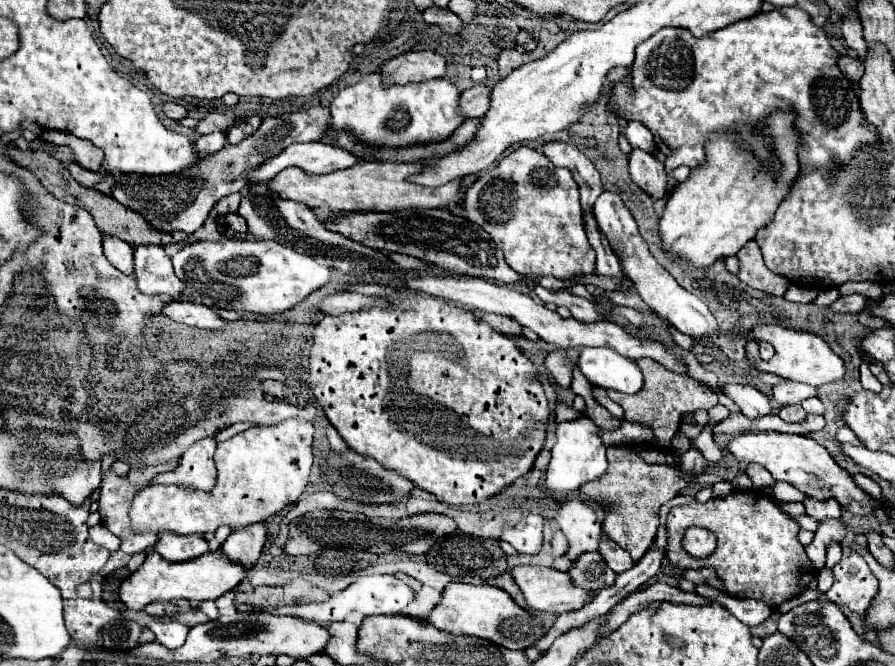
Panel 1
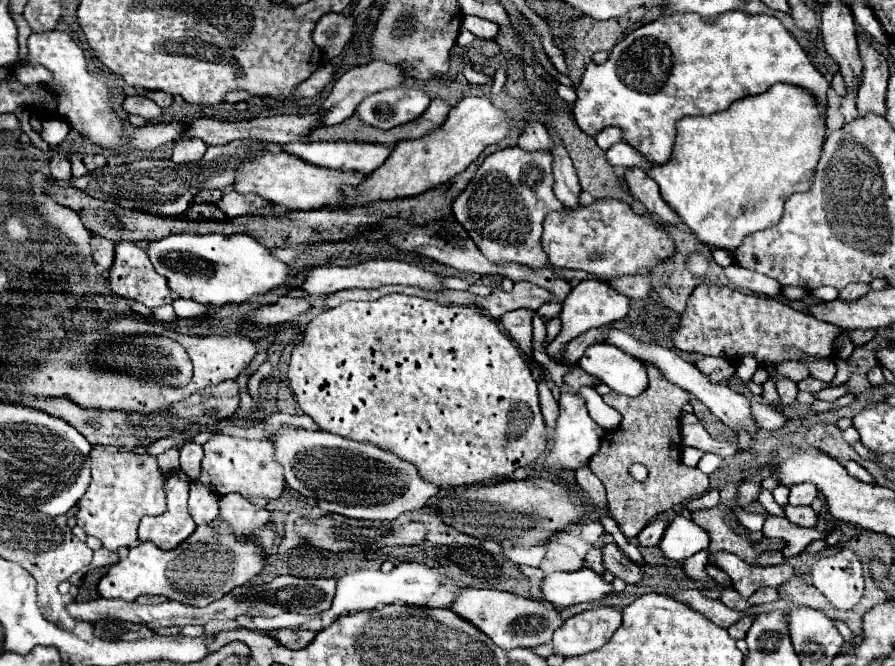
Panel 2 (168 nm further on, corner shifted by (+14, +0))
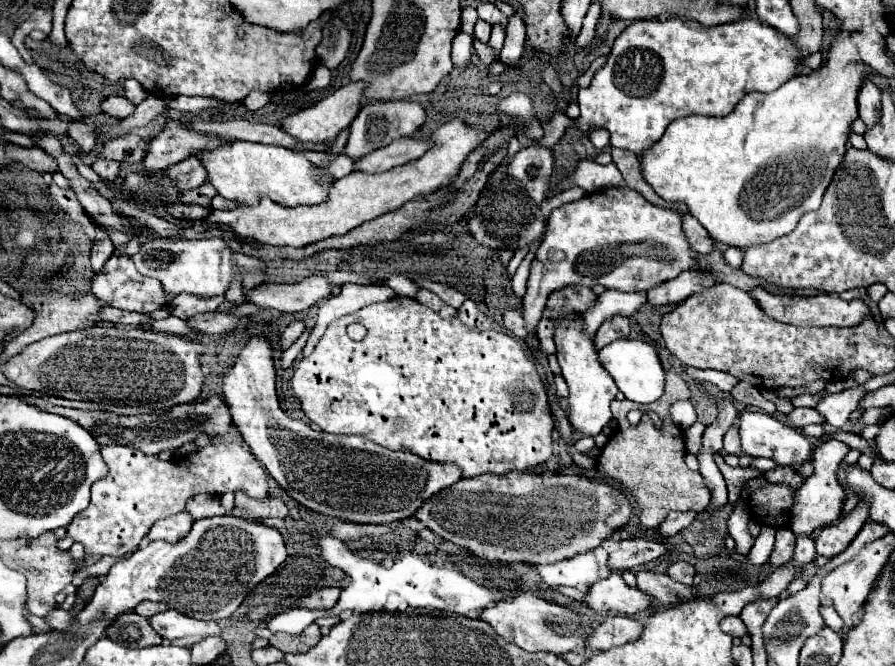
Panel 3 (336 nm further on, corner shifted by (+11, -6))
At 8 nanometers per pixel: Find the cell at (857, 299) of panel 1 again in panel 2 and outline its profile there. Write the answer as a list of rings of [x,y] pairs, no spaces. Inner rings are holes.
[[[848,284],[844,290],[840,290],[840,300],[844,302],[852,302],[852,300],[858,300],[860,296],[864,296],[868,292],[868,284]]]

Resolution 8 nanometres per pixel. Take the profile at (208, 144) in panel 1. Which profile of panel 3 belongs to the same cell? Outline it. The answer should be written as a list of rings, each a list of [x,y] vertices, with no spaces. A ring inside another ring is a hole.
[[[189,156],[177,164],[173,164],[167,170],[167,176],[171,176],[171,180],[175,180],[175,186],[179,190],[191,190],[191,188],[199,188],[205,180],[207,180],[207,172],[203,172],[205,168],[201,166],[201,162],[195,156]]]

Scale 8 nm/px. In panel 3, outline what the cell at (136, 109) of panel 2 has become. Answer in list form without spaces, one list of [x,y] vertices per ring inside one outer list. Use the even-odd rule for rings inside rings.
[[[109,96],[101,102],[101,112],[113,118],[127,118],[135,112],[135,106],[125,96]]]

